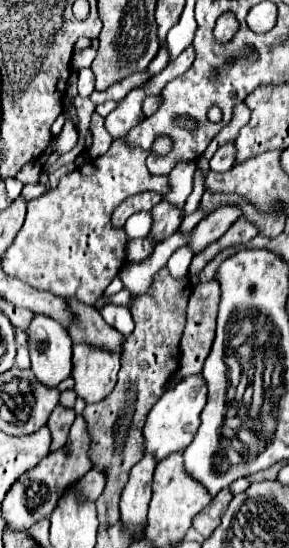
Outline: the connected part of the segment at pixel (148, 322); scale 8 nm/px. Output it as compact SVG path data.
M161 270L153 278L151 290L133 296L129 304L131 316L135 320L135 330L121 344L121 370L115 390L99 404L87 404L83 418L89 426L93 438L93 448L89 452L95 468L107 474L107 486L97 500L99 522L111 526L119 522L119 498L125 482L129 480L129 470L143 458L143 426L149 410L161 398L165 382L179 368L179 342L185 328L185 308L191 296L191 282L185 278L173 278L169 270Z

